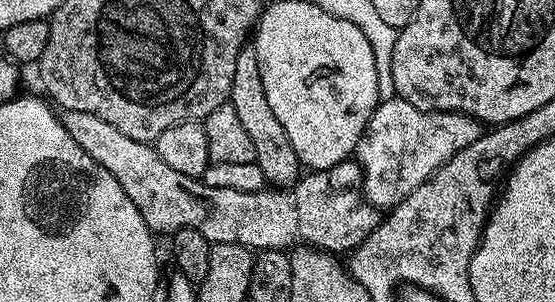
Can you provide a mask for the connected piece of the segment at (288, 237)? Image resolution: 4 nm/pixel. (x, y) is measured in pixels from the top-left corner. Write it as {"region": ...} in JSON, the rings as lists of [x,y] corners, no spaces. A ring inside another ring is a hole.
{"region":[[[68,111],[64,114],[63,120],[75,143],[79,143],[79,147],[83,147],[83,151],[87,151],[87,155],[91,155],[95,163],[99,163],[104,169],[111,171],[111,175],[115,175],[119,187],[127,191],[127,199],[135,203],[139,215],[143,215],[143,223],[147,223],[147,227],[155,235],[172,235],[181,228],[195,228],[214,245],[239,243],[254,251],[289,251],[304,243],[313,246],[314,249],[323,249],[326,253],[345,255],[358,249],[363,239],[367,239],[367,235],[375,231],[383,216],[382,210],[374,209],[365,200],[361,188],[361,166],[353,159],[341,161],[335,167],[306,172],[296,185],[288,187],[266,187],[258,193],[231,191],[231,187],[216,189],[207,187],[204,180],[188,177],[173,170],[170,165],[163,163],[163,159],[159,159],[156,148],[150,142],[136,141],[123,135],[123,131],[111,127],[111,123],[103,123],[99,115],[87,115],[87,111]]]}

